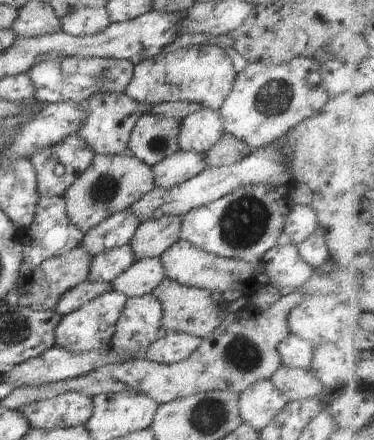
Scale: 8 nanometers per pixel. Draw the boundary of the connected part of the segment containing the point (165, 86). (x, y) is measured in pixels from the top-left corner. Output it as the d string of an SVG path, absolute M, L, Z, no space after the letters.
M190 45L173 52L160 53L134 65L132 80L125 93L136 102L157 105L176 101L198 103L219 110L232 92L237 77L230 57L216 45Z

